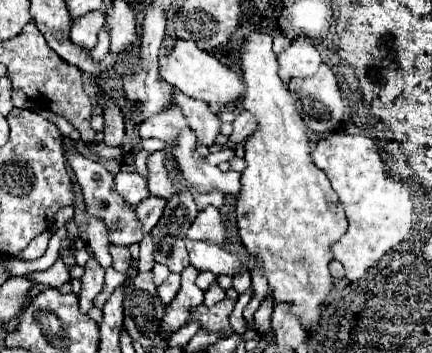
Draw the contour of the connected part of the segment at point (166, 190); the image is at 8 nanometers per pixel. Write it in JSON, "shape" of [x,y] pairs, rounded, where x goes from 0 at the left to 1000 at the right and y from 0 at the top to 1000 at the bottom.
{"shape":[[[354,431],[340,448],[340,482],[345,482],[345,493],[340,493],[340,527],[345,527],[345,544],[354,555],[391,567],[414,538],[410,538],[410,521],[400,516],[400,493],[387,493],[382,448],[387,448],[382,431]]]}

